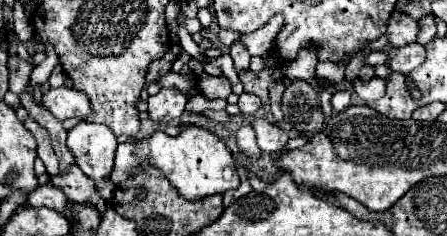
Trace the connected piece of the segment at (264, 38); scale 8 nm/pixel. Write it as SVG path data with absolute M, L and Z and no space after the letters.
M273 16L257 32L239 36L239 42L243 42L243 46L249 50L251 56L263 56L269 50L269 46L273 44L273 38L277 36L277 30L281 30L281 22L283 22L281 16Z

